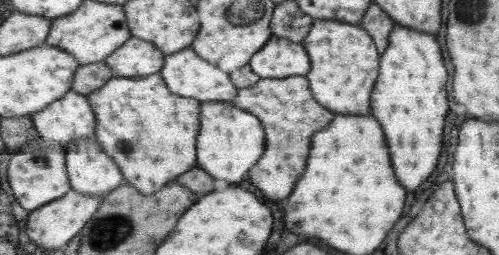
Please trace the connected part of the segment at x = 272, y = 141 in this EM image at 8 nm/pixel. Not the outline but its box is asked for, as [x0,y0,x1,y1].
[231,75,333,197]

